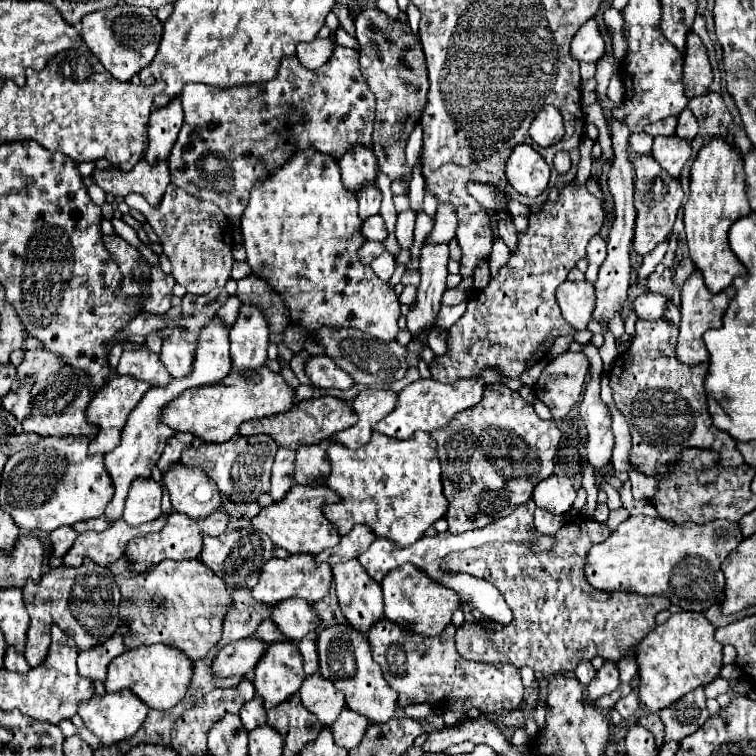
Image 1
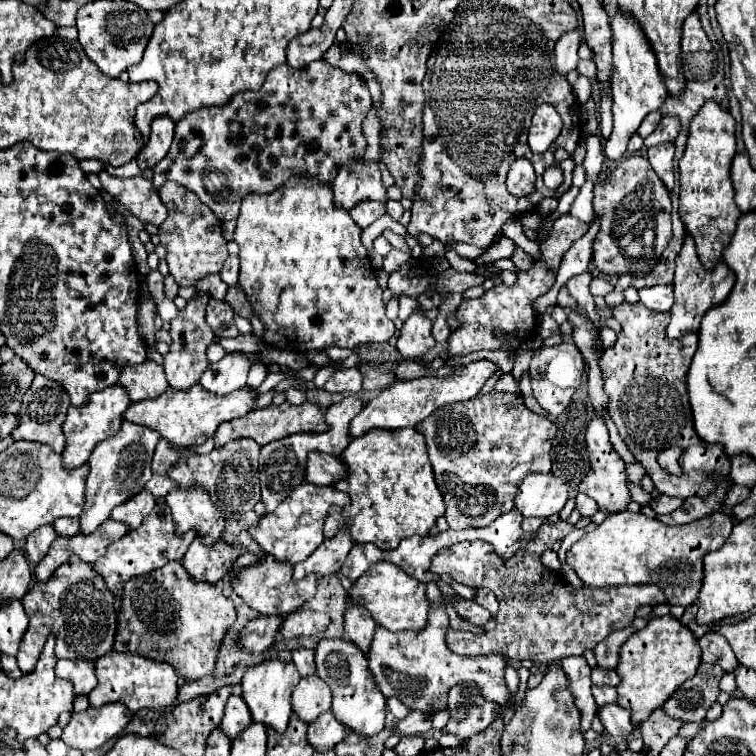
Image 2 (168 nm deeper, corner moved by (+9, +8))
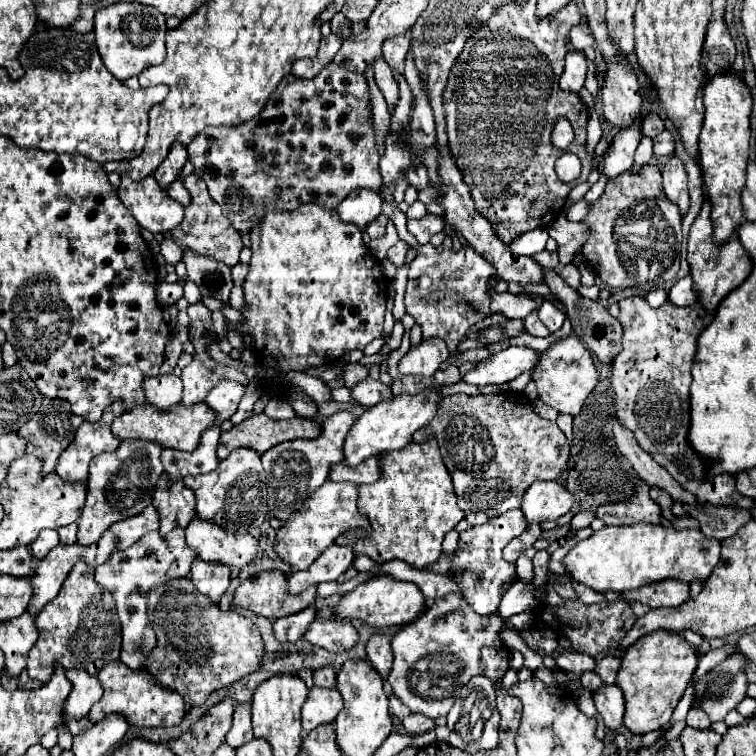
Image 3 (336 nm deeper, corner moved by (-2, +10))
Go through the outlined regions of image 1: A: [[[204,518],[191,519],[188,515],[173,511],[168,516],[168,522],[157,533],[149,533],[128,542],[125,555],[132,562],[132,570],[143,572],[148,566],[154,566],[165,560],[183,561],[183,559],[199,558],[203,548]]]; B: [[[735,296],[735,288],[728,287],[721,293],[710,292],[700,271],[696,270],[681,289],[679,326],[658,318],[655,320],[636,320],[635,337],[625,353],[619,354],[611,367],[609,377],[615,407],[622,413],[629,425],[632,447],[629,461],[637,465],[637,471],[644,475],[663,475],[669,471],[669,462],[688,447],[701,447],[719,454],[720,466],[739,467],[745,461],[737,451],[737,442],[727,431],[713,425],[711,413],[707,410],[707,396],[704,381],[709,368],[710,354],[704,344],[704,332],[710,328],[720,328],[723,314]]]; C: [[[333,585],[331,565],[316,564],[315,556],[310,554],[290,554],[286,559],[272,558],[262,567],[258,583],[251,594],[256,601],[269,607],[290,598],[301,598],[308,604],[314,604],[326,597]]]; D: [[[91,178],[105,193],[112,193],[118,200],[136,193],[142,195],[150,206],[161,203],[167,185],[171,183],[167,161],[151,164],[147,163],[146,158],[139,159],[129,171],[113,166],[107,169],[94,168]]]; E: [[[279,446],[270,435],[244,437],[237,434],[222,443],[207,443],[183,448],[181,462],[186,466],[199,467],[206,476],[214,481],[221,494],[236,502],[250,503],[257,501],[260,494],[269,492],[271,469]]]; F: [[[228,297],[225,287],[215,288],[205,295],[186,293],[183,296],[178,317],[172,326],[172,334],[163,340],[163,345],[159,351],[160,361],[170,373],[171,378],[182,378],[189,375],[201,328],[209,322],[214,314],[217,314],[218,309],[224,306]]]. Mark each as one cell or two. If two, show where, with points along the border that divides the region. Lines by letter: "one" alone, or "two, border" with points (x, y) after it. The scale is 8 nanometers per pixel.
A: one
B: two, border (679, 326), (677, 342), (674, 347), (675, 356), (684, 363), (697, 364), (708, 362)
C: one
D: one
E: one
F: one

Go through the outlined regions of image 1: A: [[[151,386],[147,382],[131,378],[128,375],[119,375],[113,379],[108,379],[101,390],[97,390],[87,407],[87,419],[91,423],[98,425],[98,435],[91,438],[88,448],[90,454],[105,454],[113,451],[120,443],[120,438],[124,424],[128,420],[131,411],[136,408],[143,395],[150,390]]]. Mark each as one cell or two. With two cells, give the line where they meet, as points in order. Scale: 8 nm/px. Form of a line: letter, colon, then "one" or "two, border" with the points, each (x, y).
A: one

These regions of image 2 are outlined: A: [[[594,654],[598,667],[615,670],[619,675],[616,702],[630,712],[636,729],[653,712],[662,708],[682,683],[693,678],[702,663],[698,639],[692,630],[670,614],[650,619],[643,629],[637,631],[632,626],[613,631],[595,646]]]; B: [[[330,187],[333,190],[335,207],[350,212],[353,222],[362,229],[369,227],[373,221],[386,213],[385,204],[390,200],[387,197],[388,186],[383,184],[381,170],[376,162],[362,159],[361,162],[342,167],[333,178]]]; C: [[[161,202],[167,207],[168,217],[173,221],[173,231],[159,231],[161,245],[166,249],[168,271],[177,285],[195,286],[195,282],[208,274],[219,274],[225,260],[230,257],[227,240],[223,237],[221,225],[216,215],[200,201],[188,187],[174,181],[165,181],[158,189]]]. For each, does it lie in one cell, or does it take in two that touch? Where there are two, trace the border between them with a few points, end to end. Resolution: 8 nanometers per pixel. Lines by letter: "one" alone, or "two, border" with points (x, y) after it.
A: two, border (635, 630), (618, 648), (615, 669)
B: two, border (384, 204), (376, 200), (363, 200), (349, 211)
C: one

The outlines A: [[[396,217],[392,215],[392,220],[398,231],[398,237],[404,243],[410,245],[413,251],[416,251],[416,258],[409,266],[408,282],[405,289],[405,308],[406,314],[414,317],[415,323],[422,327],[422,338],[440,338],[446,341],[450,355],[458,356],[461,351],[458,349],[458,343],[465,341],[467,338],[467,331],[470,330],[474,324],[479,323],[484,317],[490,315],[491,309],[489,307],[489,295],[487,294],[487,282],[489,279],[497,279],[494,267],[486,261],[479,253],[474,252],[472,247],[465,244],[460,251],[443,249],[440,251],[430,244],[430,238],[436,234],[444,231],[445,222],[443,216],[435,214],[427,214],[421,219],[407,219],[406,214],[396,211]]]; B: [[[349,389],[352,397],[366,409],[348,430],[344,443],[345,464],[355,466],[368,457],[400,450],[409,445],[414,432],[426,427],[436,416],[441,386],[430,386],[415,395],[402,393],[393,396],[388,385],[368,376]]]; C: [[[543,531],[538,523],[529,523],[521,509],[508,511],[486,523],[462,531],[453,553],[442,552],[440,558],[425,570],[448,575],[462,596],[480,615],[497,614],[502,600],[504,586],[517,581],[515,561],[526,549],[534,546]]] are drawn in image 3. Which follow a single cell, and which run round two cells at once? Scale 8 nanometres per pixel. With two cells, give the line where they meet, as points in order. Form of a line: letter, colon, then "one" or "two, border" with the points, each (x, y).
A: two, border (407, 219), (407, 230), (422, 244), (429, 242)
B: two, border (393, 397), (381, 400), (365, 408)
C: two, border (529, 524), (503, 549), (502, 554), (514, 563)

